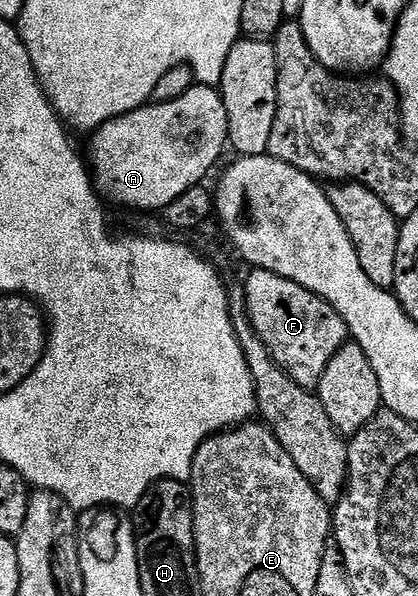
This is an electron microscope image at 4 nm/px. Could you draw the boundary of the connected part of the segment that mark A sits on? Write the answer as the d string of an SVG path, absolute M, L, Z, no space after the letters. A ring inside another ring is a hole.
M196 85L173 101L152 102L101 125L90 139L89 167L100 196L135 211L162 213L181 193L200 186L228 150L223 96L214 86Z

